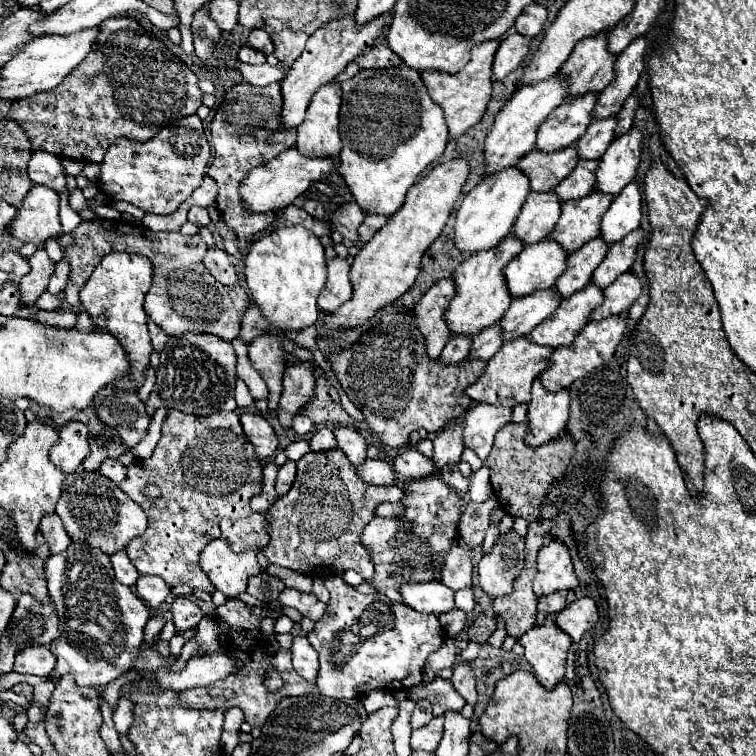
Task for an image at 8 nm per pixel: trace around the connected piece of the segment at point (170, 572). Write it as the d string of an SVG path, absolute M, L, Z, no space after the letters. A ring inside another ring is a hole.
M171 409L163 421L161 439L153 455L149 459L137 459L133 465L129 465L127 479L119 485L121 491L127 493L149 517L147 531L127 545L131 563L141 571L141 575L157 575L169 587L189 585L213 593L215 589L207 587L207 575L199 567L199 553L211 539L223 539L231 543L233 549L263 549L269 543L266 514L253 513L249 507L249 499L261 491L261 479L261 461L247 441L237 413L221 411L211 417L195 417ZM149 483L155 483L161 489L161 499L149 501L143 497L141 491Z

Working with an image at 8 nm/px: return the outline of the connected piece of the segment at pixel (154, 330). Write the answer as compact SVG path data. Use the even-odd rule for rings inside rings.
M149 321L149 333L151 333L153 349L155 349L157 353L161 353L161 349L163 349L165 343L167 343L167 335L163 335L163 331L161 331L153 321Z

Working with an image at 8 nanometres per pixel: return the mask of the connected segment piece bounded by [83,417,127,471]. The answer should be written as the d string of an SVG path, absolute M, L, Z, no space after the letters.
M91 417L89 423L89 445L91 451L87 455L87 459L83 461L83 467L87 471L97 471L99 465L103 463L103 459L111 457L117 459L123 451L127 451L117 435L117 431L113 427L107 427L105 423L101 423L97 417Z

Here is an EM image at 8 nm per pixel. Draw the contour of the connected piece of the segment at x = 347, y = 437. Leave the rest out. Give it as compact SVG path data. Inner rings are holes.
M337 427L335 429L335 439L337 439L337 447L347 455L347 459L353 465L359 465L365 461L365 439L351 427Z

